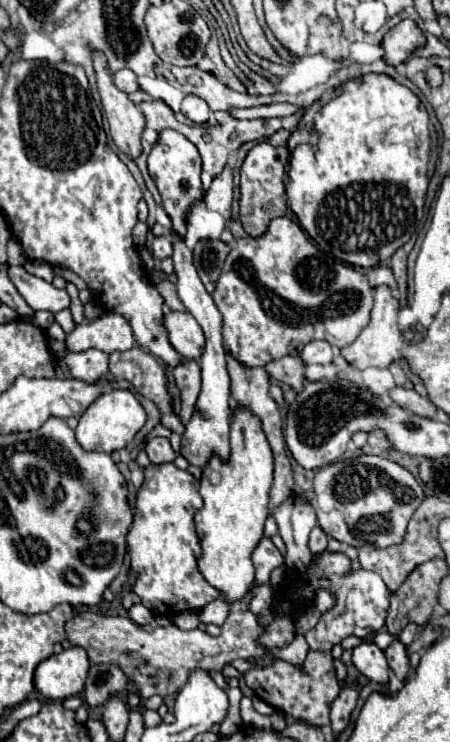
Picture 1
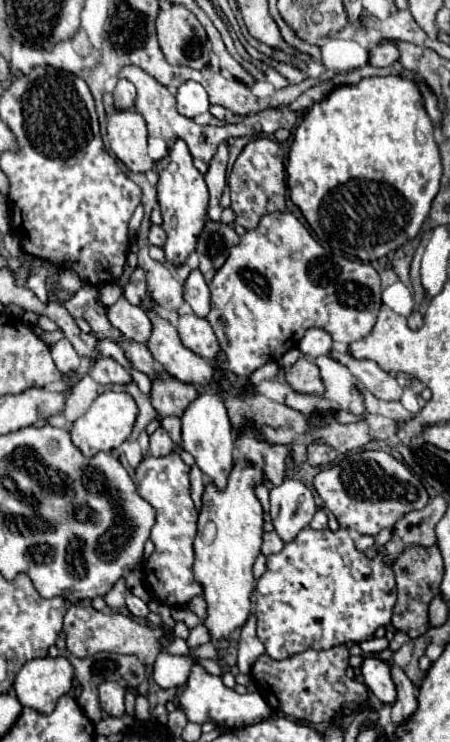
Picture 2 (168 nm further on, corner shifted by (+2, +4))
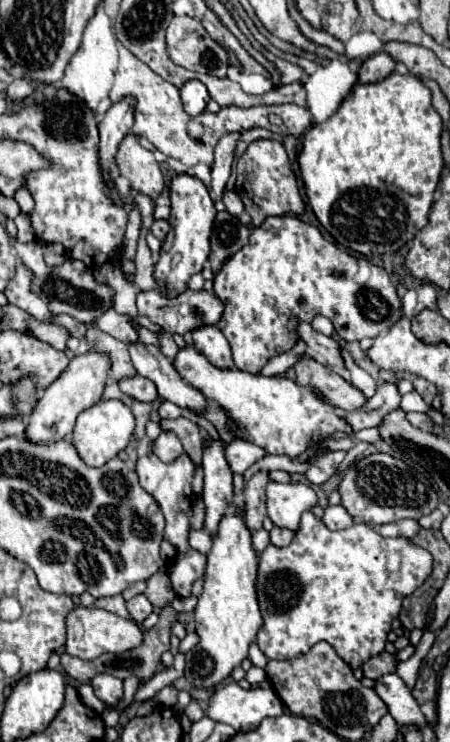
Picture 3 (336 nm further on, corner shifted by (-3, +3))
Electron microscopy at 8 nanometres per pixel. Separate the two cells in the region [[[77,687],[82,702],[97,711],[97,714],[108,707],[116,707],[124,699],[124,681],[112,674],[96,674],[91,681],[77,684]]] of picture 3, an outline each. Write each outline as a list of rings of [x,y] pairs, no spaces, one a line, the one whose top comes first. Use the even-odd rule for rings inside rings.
[[[96,674],[89,683],[97,698],[105,702],[107,707],[116,707],[124,699],[124,681],[112,674]]]
[[[89,682],[77,684],[77,687],[82,702],[84,702],[86,706],[89,706],[89,708],[93,708],[93,710],[97,711],[97,714],[101,714],[104,710],[106,710],[106,708],[108,708],[105,702],[102,702],[102,700],[97,698]]]

